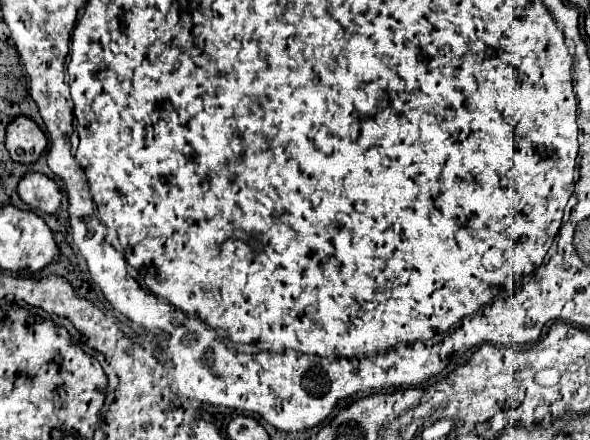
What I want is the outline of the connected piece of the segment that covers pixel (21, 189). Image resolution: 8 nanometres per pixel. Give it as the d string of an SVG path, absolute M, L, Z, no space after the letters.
M26 171L18 183L18 195L34 211L56 213L60 209L60 199L62 199L60 189L54 179L42 173Z

